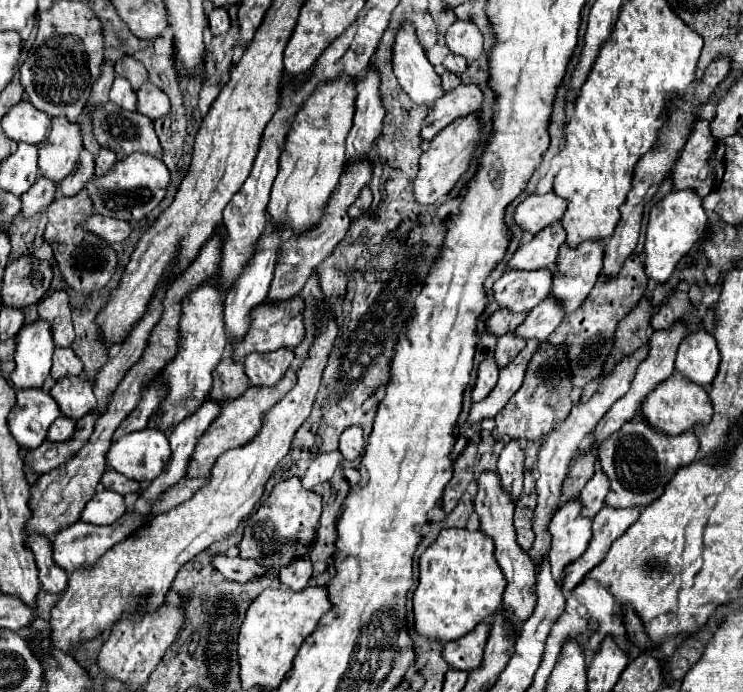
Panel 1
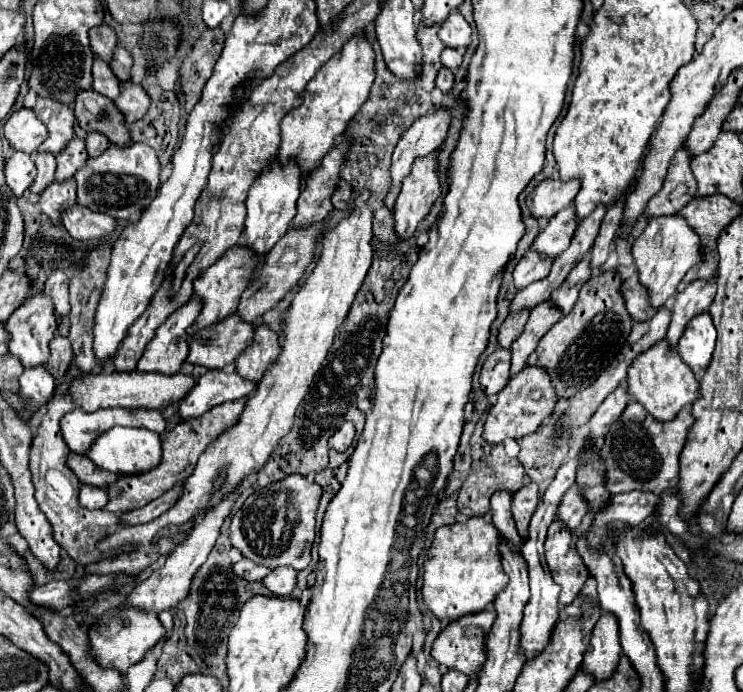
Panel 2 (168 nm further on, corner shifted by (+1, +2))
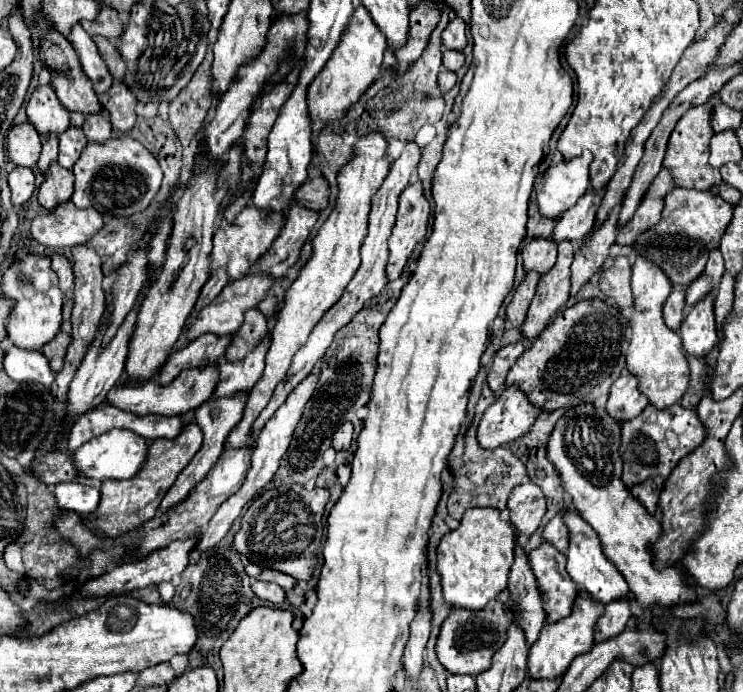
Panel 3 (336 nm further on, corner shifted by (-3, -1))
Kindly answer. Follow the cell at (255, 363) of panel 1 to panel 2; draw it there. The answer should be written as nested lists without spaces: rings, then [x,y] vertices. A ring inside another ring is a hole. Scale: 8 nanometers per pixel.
[[[258,325],[258,335],[254,335],[254,347],[244,351],[236,361],[236,371],[244,379],[258,383],[266,369],[278,361],[282,353],[282,345],[278,335],[268,325]]]

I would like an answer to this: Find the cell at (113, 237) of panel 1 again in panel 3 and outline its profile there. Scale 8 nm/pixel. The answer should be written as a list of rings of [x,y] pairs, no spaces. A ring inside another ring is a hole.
[[[70,200],[56,206],[52,212],[32,220],[32,238],[52,250],[72,248],[88,242],[100,228],[102,218],[94,208],[76,208]]]

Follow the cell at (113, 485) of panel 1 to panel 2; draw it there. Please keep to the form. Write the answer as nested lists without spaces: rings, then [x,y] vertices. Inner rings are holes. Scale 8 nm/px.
[[[72,453],[72,455],[68,457],[68,465],[70,465],[70,469],[78,475],[80,483],[94,485],[94,487],[102,487],[102,489],[104,489],[106,485],[112,485],[114,479],[120,477],[118,473],[100,469],[100,467],[94,465],[86,455],[78,455],[78,453]]]

